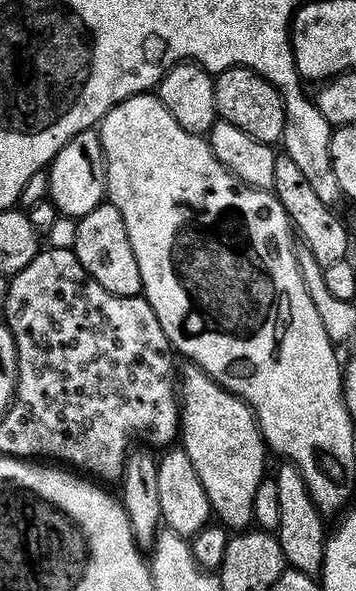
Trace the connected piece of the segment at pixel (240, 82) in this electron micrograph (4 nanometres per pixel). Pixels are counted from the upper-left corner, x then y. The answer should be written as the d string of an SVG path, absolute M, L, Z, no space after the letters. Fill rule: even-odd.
M226 68L224 72L215 76L216 117L233 126L237 130L245 130L257 142L278 145L283 139L283 131L287 125L287 105L283 103L283 94L278 92L261 74L257 74L252 68Z

